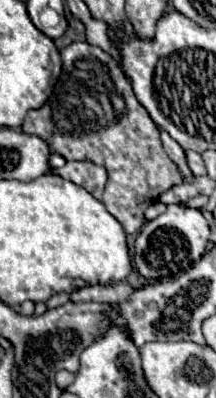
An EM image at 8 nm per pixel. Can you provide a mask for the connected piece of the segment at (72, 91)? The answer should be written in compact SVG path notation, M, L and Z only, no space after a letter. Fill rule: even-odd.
M71 43L61 51L63 71L55 83L55 89L47 103L39 109L31 109L23 121L23 131L29 135L39 135L49 143L49 147L63 155L67 161L93 161L97 165L103 165L109 173L109 181L103 193L103 205L107 211L123 225L125 233L137 235L141 225L145 223L143 209L157 201L161 193L165 193L169 187L183 183L175 163L169 159L161 145L159 129L151 121L149 113L141 107L141 103L135 99L131 83L127 81L125 73L105 53L101 47L89 45L89 43Z

